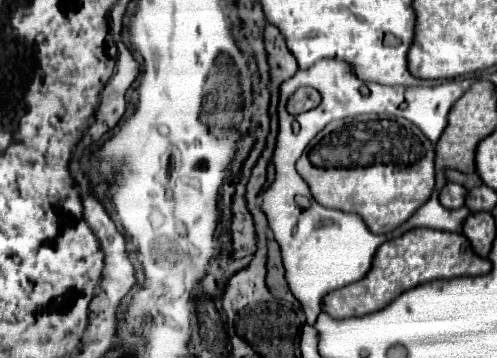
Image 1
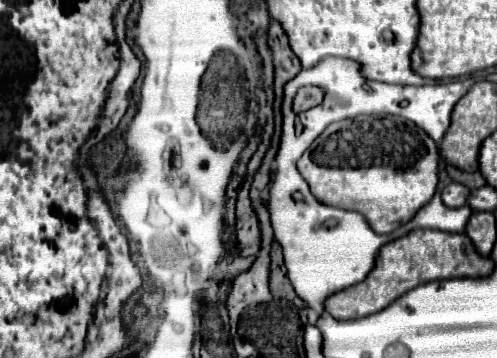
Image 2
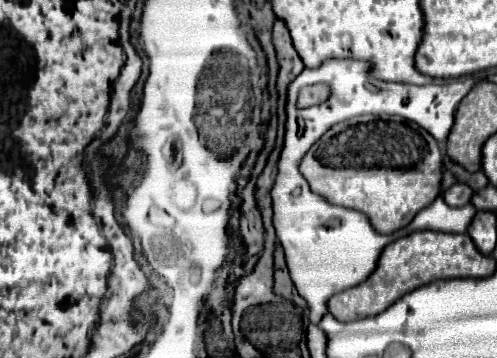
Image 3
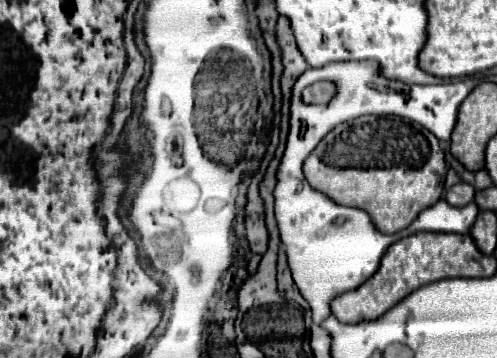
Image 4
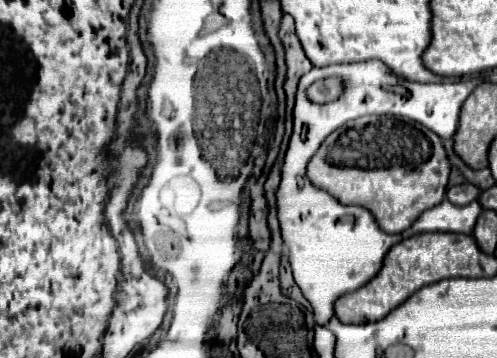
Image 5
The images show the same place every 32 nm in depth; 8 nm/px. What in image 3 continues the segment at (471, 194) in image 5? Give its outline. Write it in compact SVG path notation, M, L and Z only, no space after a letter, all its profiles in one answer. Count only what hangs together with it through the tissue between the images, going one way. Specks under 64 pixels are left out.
M458 182L458 184L450 186L442 196L444 196L444 202L448 206L464 206L464 204L468 204L472 200L472 194L474 194L474 190L468 184Z

